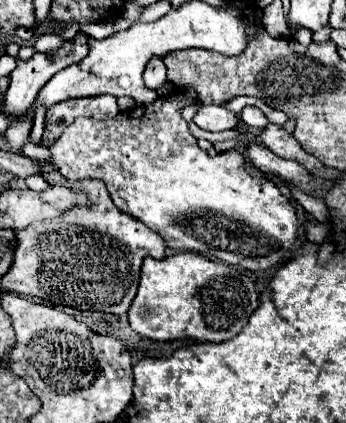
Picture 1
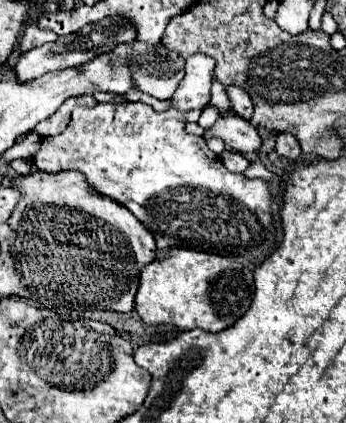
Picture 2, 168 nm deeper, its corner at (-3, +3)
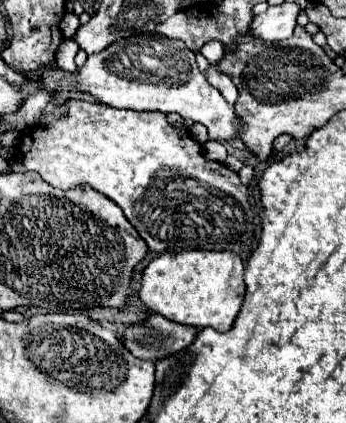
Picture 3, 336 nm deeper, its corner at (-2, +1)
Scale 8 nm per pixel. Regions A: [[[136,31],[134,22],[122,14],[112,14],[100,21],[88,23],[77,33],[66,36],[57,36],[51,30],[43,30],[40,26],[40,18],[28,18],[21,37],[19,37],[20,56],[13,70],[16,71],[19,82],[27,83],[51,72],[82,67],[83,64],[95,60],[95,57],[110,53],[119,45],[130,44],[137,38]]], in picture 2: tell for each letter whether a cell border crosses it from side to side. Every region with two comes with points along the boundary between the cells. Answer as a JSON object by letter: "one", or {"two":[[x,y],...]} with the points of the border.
{"A":{"two":[[58,37],[39,46],[20,54]]}}

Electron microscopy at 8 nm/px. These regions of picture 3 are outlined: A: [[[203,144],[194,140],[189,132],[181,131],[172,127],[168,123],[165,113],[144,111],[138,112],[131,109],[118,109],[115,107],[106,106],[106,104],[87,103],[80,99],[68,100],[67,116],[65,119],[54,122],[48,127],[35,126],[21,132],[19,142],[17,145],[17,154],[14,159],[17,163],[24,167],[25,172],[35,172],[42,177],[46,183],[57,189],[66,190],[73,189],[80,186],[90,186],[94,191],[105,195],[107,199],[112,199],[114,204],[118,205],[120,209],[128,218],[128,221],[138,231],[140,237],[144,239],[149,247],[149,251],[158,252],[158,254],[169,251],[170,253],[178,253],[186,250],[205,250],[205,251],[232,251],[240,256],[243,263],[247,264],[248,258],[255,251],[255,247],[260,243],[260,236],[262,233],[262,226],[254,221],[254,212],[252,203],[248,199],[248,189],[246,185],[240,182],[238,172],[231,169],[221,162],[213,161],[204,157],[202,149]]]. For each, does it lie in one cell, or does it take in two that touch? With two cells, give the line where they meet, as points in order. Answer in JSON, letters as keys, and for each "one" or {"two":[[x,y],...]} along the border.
{"A":"one"}

